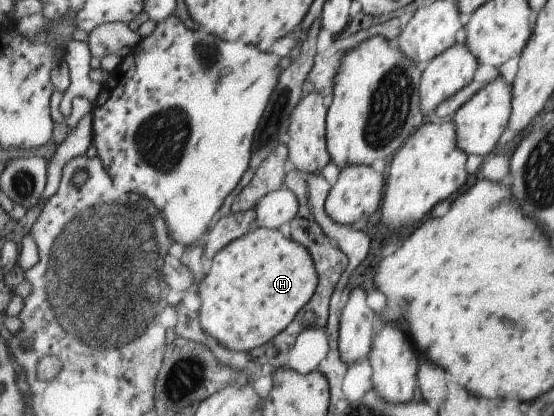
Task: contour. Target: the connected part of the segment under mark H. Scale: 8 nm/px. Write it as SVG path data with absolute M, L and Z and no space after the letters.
M254 227L248 234L228 244L226 248L223 248L223 250L220 251L218 255L215 255L215 258L207 264L206 272L207 277L202 282L199 282L199 294L202 302L199 310L201 327L210 334L213 339L220 341L221 344L225 344L225 347L230 348L231 351L251 351L252 349L257 349L269 343L281 332L284 332L287 326L290 326L290 323L296 318L296 315L311 301L311 298L315 295L316 289L319 286L319 270L317 269L309 248L299 243L293 236L286 238L280 230L266 227Z

